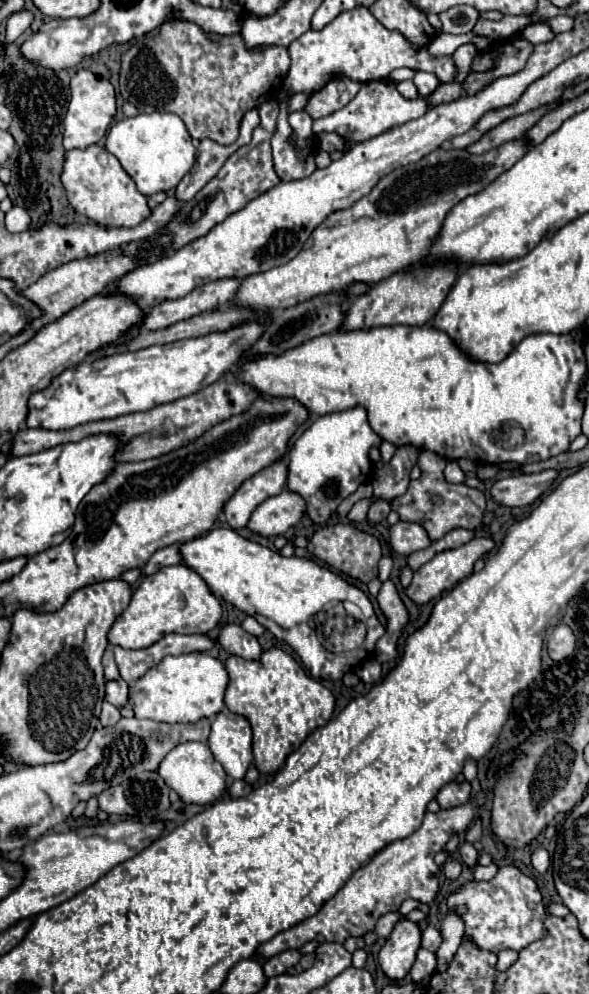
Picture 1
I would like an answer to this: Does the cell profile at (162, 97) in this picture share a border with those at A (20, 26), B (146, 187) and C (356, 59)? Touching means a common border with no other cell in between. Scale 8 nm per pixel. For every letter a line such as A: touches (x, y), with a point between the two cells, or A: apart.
A: apart
B: touches (177, 116)
C: touches (285, 73)

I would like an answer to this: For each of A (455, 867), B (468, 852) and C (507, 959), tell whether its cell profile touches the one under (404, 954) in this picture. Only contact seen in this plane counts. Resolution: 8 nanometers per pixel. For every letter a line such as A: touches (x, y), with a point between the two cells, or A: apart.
A: apart
B: apart
C: apart

